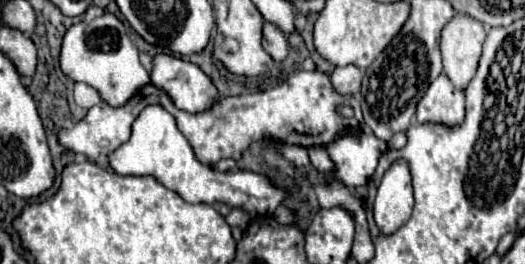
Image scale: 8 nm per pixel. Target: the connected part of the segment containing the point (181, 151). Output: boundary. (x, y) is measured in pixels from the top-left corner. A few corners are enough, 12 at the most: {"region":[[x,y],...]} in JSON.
{"region":[[161,105],[109,155],[187,203],[273,215],[285,193],[251,171],[203,165]]}

